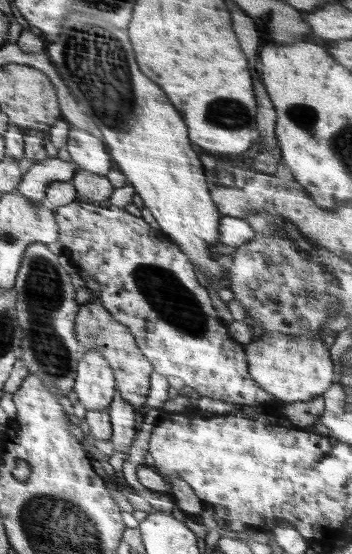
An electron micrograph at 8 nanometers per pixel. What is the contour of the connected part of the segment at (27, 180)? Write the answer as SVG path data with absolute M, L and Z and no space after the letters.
M59 155L55 158L49 157L45 161L37 162L26 171L19 190L37 204L47 197L49 186L59 181L72 182L79 171L81 167L75 161L67 161Z

